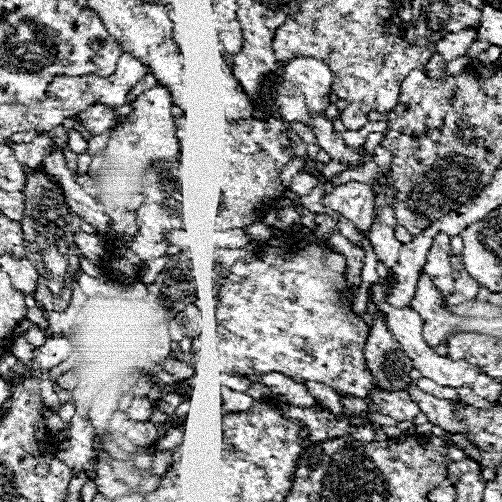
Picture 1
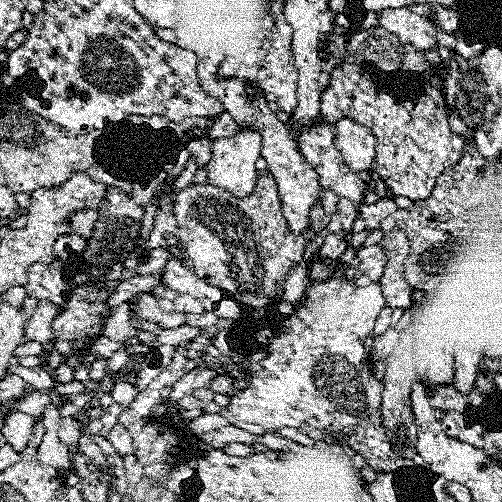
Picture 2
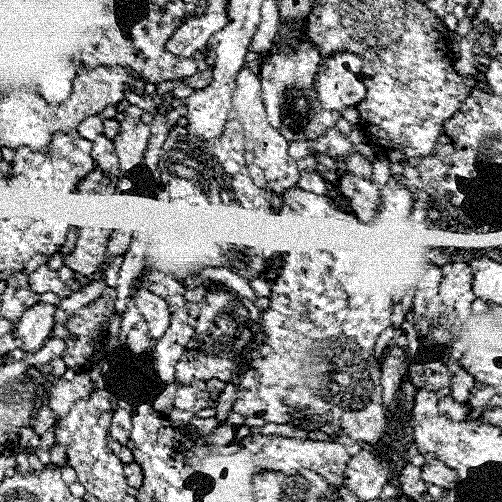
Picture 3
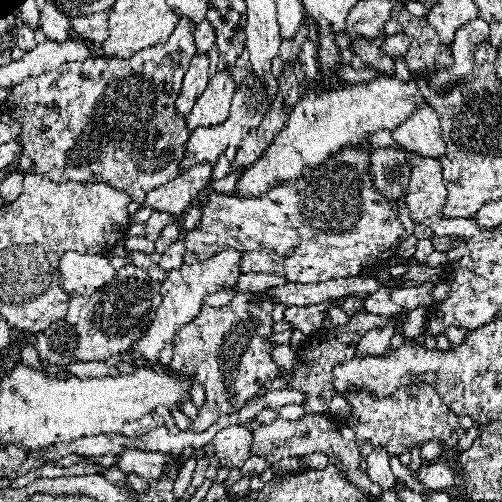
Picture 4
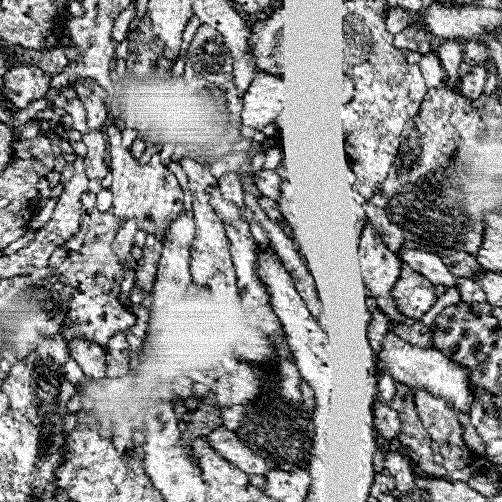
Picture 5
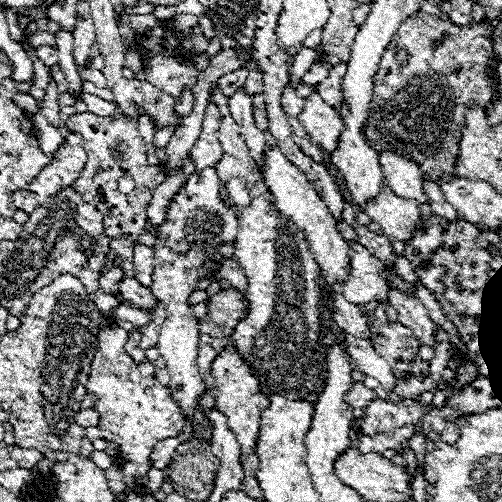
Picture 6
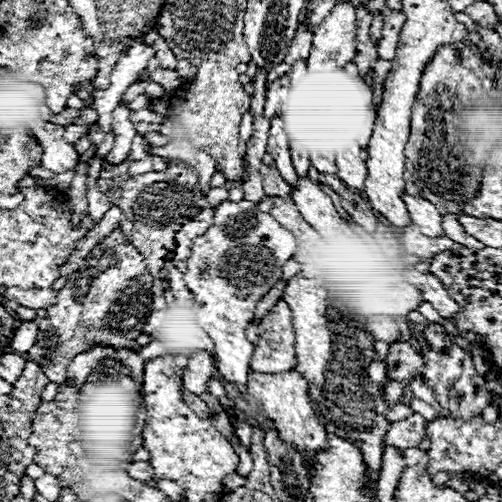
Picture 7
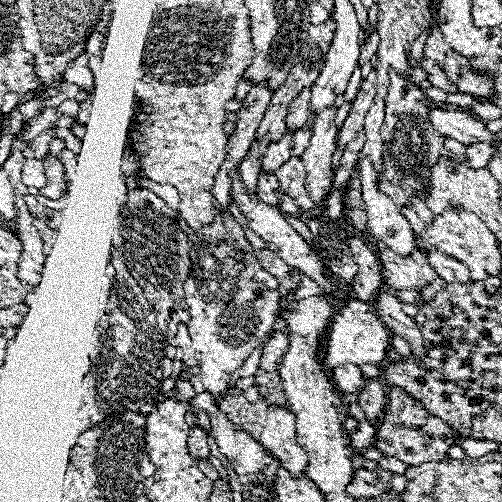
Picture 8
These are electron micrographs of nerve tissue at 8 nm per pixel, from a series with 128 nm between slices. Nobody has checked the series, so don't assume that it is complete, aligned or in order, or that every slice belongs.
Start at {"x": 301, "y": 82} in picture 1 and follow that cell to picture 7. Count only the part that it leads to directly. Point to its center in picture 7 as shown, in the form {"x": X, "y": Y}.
{"x": 332, "y": 44}

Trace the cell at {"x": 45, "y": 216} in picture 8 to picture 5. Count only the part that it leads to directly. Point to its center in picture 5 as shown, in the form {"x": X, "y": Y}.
{"x": 86, "y": 256}

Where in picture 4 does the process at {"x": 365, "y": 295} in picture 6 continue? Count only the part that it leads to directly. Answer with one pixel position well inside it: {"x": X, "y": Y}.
{"x": 263, "y": 38}

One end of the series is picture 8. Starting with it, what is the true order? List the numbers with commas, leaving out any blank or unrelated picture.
8, 7, 6, 5, 4, 3, 2, 1

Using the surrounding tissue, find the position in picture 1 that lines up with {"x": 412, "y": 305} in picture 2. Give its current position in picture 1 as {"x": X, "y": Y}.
{"x": 400, "y": 247}

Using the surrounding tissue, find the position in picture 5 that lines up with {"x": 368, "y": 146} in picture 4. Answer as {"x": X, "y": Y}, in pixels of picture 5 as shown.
{"x": 306, "y": 435}

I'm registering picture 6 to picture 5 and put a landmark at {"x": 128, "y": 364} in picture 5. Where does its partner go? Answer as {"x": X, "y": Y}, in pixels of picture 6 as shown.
{"x": 150, "y": 286}

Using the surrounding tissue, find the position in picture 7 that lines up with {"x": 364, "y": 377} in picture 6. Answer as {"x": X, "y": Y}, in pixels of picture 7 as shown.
{"x": 425, "y": 406}

